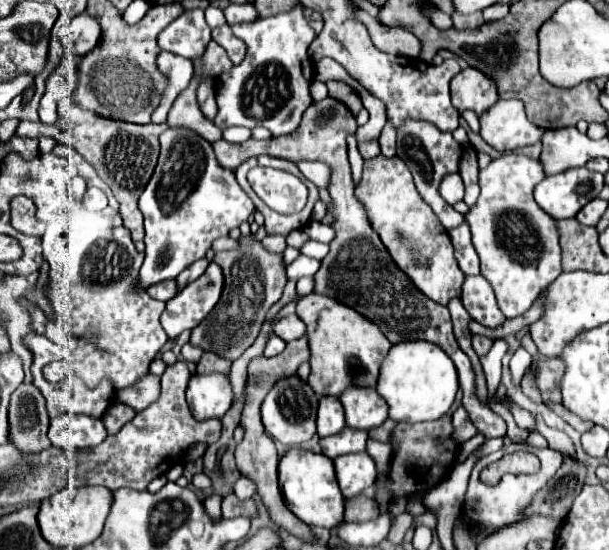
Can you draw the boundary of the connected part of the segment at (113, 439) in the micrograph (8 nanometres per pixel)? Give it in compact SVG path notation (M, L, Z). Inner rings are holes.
M186 361L168 365L162 375L162 393L150 407L136 413L132 421L128 421L116 435L108 435L104 443L88 447L84 451L74 451L70 455L64 452L64 459L68 459L68 483L72 483L74 487L104 485L110 491L116 491L120 487L144 491L154 477L164 475L172 465L182 463L192 445L216 443L216 439L220 439L222 423L220 419L198 421L190 415L184 397L188 379L190 371Z

